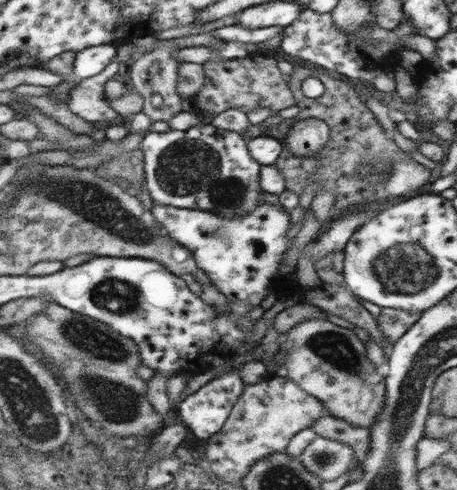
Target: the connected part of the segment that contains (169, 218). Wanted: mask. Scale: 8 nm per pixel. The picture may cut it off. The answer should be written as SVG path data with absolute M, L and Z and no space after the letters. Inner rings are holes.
M262 203L255 206L254 210L242 214L242 216L222 218L222 216L218 216L218 213L213 213L212 211L153 204L151 213L156 223L167 230L170 238L179 242L184 248L191 250L197 267L208 275L211 283L229 300L249 302L250 306L256 307L260 306L271 288L273 288L282 304L296 301L304 293L304 288L297 284L296 273L292 274L291 279L285 278L285 276L280 274L280 264L288 256L288 249L292 244L292 240L286 237L286 232L288 232L291 222L290 215L284 207ZM296 287L298 287L298 295L292 292Z

